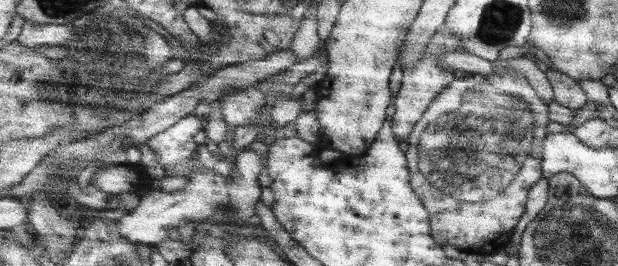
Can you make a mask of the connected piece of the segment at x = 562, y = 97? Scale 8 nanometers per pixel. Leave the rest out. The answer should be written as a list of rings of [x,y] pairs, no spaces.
[[[547,70],[547,80],[553,88],[553,102],[559,104],[561,108],[567,108],[571,112],[577,112],[579,108],[583,108],[587,104],[585,94],[581,92],[581,88],[577,86],[577,82],[561,72],[553,72]]]

